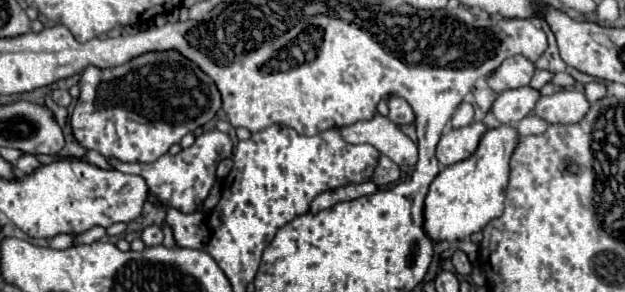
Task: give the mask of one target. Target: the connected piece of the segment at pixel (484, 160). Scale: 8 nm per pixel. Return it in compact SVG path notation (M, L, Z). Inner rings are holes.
M512 126L490 128L478 150L448 168L444 168L428 188L424 200L424 232L432 242L454 242L480 232L504 210L504 192L510 174L510 156L518 146L518 132Z

